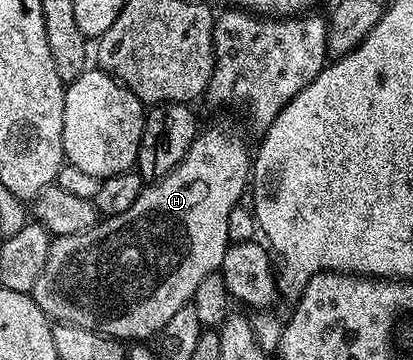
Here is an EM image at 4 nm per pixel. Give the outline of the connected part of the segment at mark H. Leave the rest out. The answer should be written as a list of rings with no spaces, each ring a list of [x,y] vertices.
[[[212,127],[209,131],[201,130],[195,141],[190,145],[186,157],[168,175],[155,180],[151,185],[145,186],[144,192],[126,209],[126,213],[109,215],[101,218],[93,227],[82,233],[70,233],[69,235],[58,235],[53,238],[50,245],[50,257],[46,257],[46,265],[42,273],[38,275],[38,281],[34,281],[34,289],[31,291],[33,301],[46,313],[49,319],[56,323],[69,323],[75,327],[81,327],[87,331],[93,331],[99,335],[107,335],[110,339],[125,341],[148,341],[160,334],[162,325],[178,313],[178,309],[189,306],[205,277],[217,274],[222,265],[222,257],[226,257],[226,249],[230,245],[226,233],[226,221],[230,221],[230,209],[234,209],[246,195],[246,188],[250,183],[250,147],[244,144],[244,139],[232,127]]]

